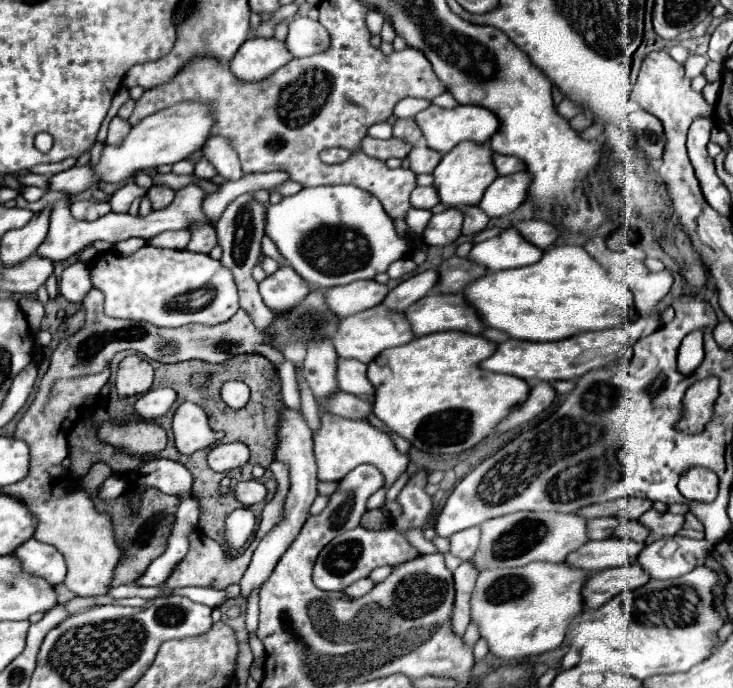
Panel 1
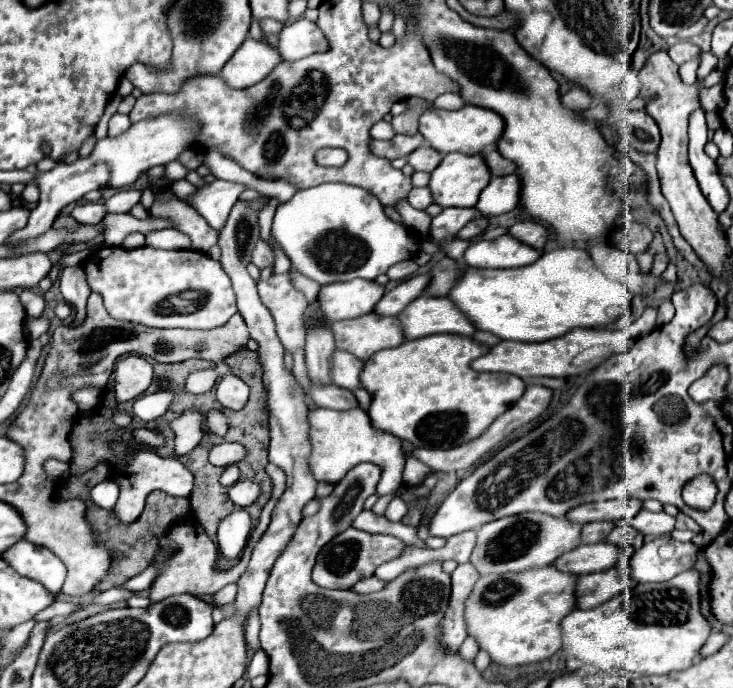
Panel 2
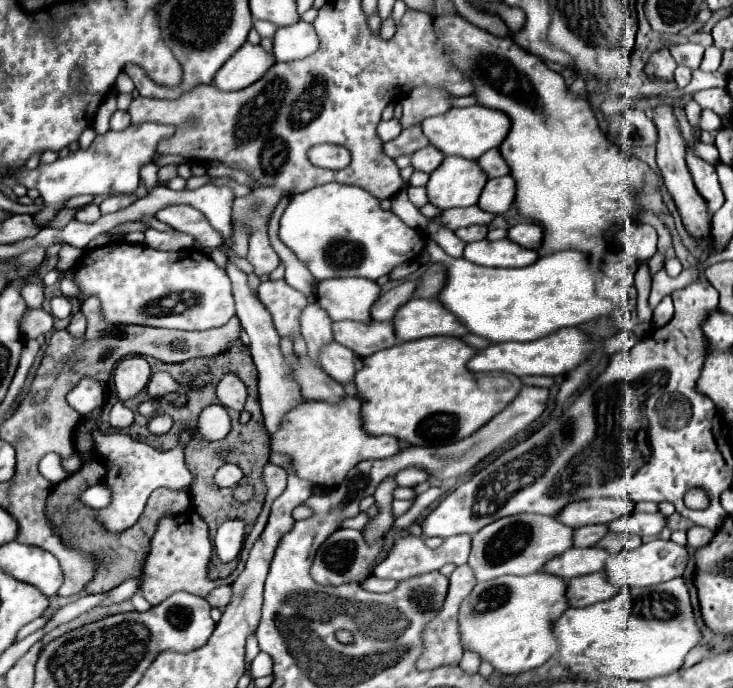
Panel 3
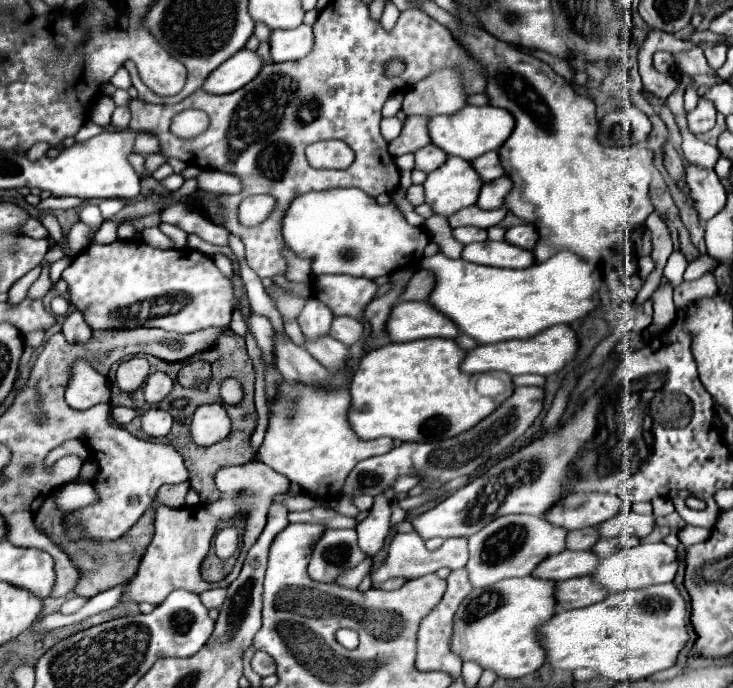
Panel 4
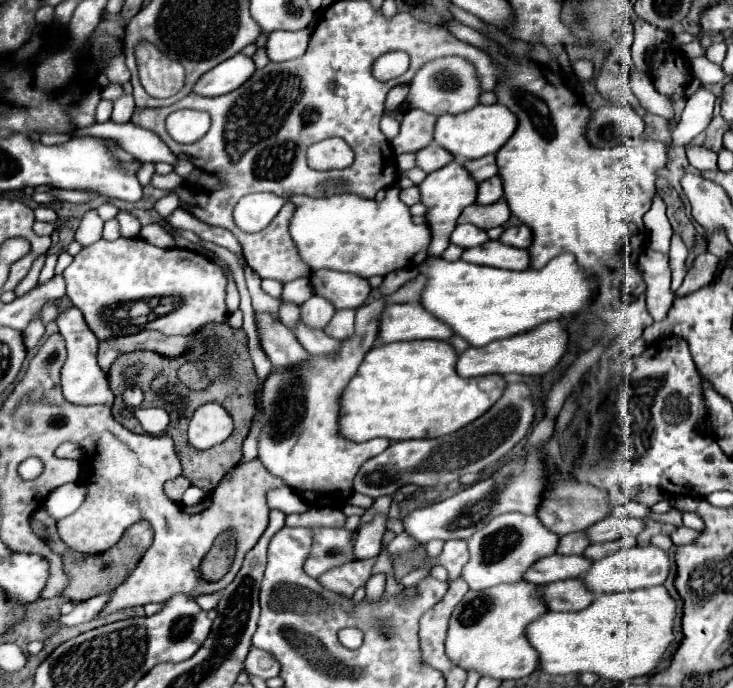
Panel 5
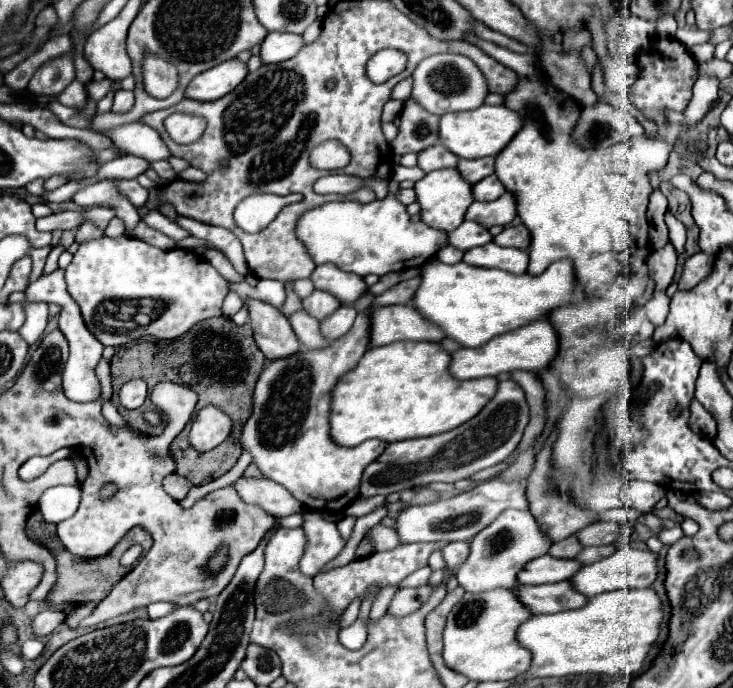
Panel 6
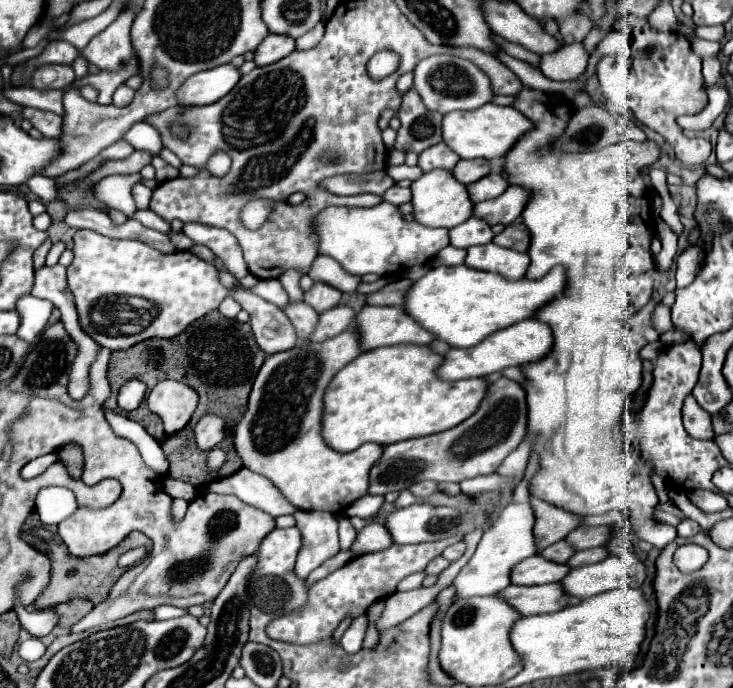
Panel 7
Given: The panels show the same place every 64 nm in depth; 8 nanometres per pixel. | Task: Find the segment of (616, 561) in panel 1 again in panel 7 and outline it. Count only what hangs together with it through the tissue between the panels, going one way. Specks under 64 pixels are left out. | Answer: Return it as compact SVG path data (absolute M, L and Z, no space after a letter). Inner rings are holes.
M540 554L522 560L510 576L512 584L520 584L520 586L534 586L534 584L548 584L548 582L560 582L562 576L568 574L568 566L566 564L554 564L544 560Z

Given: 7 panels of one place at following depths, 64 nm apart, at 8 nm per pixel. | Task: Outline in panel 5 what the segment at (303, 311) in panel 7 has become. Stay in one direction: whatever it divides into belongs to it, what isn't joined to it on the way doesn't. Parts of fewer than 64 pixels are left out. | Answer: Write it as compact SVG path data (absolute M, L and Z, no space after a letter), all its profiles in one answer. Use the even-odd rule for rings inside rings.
M302 320L296 322L294 334L296 334L298 342L306 348L306 352L312 354L312 356L318 356L318 354L330 354L330 352L336 352L336 350L340 348L340 342L334 342L334 338L326 336L322 330L308 328Z

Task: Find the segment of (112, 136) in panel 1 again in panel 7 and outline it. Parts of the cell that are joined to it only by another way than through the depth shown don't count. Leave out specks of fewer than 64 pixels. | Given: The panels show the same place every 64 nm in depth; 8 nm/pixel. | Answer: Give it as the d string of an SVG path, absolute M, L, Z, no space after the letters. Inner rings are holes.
M122 84L122 86L118 86L118 90L114 92L112 104L116 104L116 106L126 106L126 104L132 102L132 96L134 96L134 90L128 88L126 84Z

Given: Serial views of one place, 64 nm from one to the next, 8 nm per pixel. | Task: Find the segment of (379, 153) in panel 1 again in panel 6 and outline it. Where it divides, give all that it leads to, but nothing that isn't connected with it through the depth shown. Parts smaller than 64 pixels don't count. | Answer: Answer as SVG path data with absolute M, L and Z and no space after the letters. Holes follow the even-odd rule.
M412 98L404 100L400 120L402 120L400 132L390 144L394 154L422 152L428 146L434 146L438 142L440 118L436 114L430 114L428 110L420 108L420 104L416 104Z

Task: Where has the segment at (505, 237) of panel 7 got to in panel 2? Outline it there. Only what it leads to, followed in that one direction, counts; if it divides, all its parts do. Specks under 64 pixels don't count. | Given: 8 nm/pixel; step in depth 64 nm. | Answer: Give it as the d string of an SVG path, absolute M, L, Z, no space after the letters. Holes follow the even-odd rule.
M530 220L514 224L514 226L510 228L510 234L512 234L516 240L520 240L520 242L524 242L524 244L536 248L536 250L542 250L544 244L546 244L546 238L548 238L546 228L544 228L542 224L538 224L538 222L530 222Z

